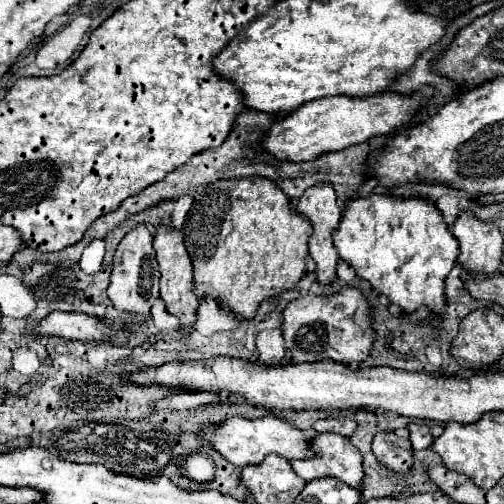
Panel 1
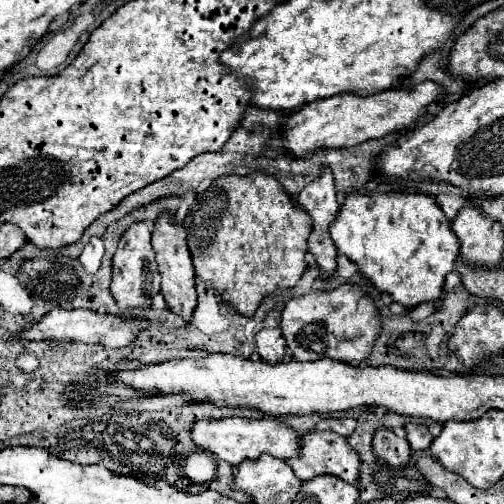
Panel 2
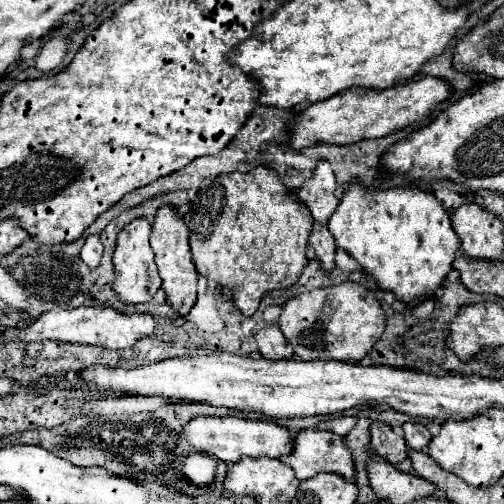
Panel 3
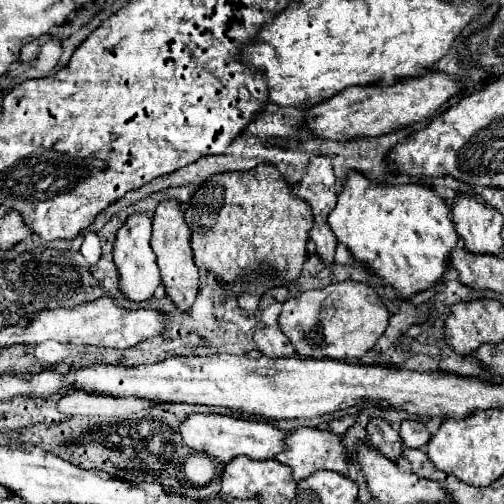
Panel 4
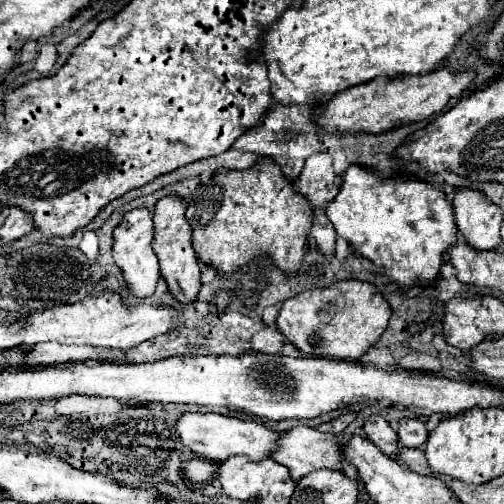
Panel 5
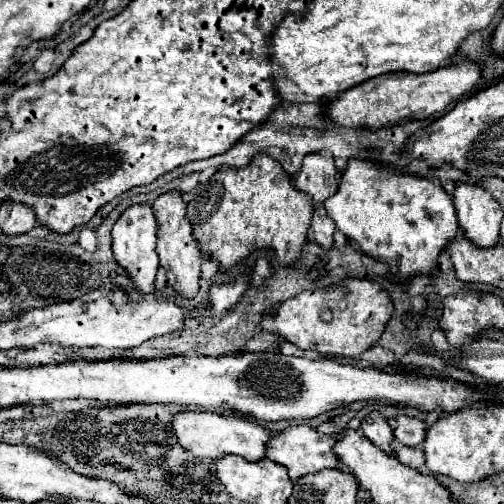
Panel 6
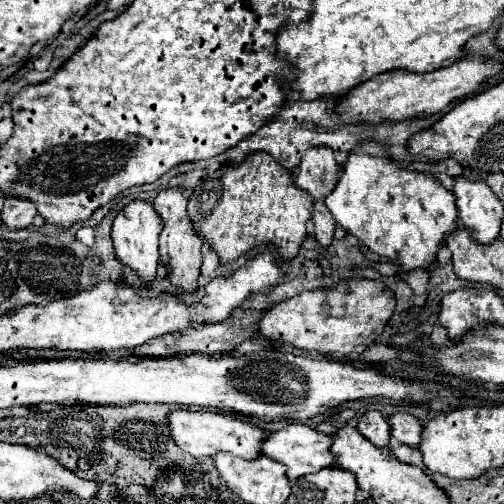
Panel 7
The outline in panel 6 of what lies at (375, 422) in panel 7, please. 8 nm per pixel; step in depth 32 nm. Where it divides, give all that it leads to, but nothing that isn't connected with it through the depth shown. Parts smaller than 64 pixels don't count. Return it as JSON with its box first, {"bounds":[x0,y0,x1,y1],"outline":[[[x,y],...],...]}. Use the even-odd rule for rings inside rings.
{"bounds":[360,412,394,452],"outline":[[[372,412],[364,418],[360,430],[364,432],[364,436],[376,444],[380,450],[384,452],[394,452],[394,446],[392,446],[392,440],[394,440],[394,430],[390,428],[390,424],[378,414],[378,412]]]}

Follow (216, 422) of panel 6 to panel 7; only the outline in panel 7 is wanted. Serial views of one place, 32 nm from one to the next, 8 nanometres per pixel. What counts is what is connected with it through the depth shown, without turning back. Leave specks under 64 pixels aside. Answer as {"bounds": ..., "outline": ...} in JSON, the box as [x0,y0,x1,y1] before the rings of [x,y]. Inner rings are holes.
{"bounds":[168,410,266,460],"outline":[[[176,410],[168,416],[170,420],[170,432],[174,436],[174,442],[190,452],[194,458],[202,456],[216,456],[218,452],[230,452],[236,456],[242,456],[246,460],[254,460],[262,454],[262,442],[266,440],[266,432],[250,422],[238,420],[234,416],[224,416],[216,412],[190,412],[190,410]]]}

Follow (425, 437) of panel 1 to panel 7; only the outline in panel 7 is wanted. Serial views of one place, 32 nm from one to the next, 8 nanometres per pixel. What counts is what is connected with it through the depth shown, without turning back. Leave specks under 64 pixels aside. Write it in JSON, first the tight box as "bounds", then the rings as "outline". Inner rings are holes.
{"bounds":[390,412,424,446],"outline":[[[398,412],[394,416],[390,416],[390,426],[392,426],[392,438],[398,440],[400,444],[406,444],[406,446],[418,446],[420,444],[420,434],[422,434],[422,428],[424,424],[406,414],[406,412]]]}

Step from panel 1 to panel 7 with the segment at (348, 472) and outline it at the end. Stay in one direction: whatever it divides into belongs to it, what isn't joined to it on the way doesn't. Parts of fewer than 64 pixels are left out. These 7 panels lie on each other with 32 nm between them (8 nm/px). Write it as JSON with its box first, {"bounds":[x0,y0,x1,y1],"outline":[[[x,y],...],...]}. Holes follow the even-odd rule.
{"bounds":[262,424,338,482],"outline":[[[290,424],[290,426],[286,426],[286,428],[282,428],[282,430],[274,432],[274,434],[270,434],[268,440],[266,440],[264,446],[262,446],[262,452],[264,452],[268,458],[272,458],[272,460],[284,464],[286,470],[288,470],[288,472],[286,472],[288,478],[294,482],[296,478],[300,478],[300,476],[304,476],[304,474],[318,472],[318,470],[322,470],[322,468],[338,466],[336,458],[334,458],[332,452],[330,452],[332,442],[334,442],[332,436],[326,436],[326,434],[322,434],[322,432],[316,432],[316,430],[312,430],[310,426],[306,426],[306,424]]]}

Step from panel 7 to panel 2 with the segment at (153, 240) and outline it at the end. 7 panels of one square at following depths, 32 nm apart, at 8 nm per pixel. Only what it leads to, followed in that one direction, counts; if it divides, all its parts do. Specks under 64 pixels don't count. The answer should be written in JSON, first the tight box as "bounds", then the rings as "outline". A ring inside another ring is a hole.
{"bounds":[110,222,160,308],"outline":[[[136,222],[120,238],[112,260],[114,270],[110,284],[110,294],[114,296],[118,308],[148,308],[152,304],[152,298],[160,292],[160,272],[154,260],[154,250],[150,246],[150,234],[152,232],[146,222]]]}

